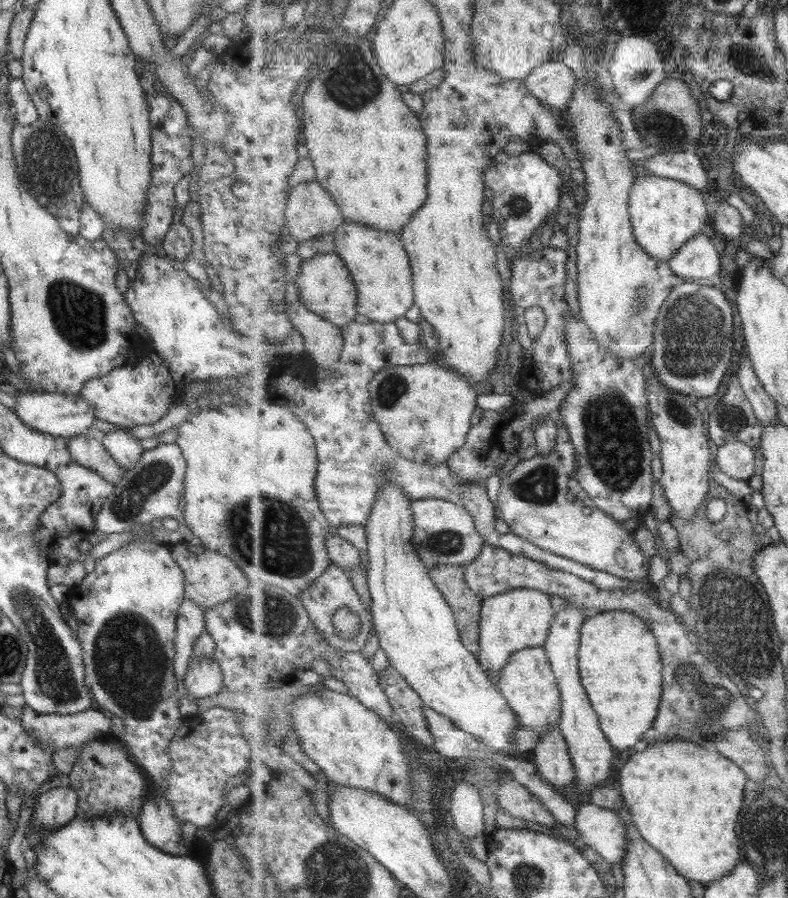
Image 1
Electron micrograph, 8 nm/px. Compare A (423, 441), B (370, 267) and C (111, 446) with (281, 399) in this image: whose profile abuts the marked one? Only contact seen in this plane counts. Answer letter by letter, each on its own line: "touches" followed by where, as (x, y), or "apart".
A: touches (381, 426)
B: touches (376, 321)
C: apart

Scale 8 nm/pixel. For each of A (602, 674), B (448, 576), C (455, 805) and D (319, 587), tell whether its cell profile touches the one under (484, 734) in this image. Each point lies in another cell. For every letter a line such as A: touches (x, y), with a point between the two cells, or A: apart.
A: apart
B: touches (453, 612)
C: apart
D: touches (372, 620)

